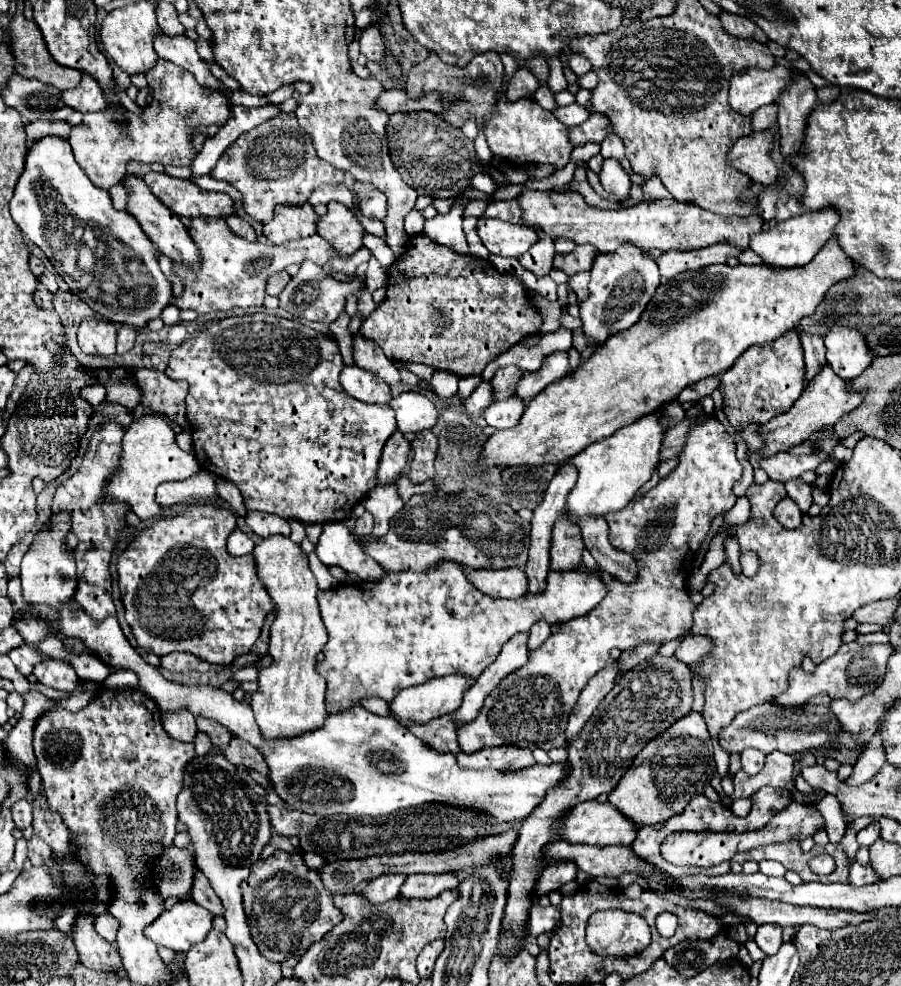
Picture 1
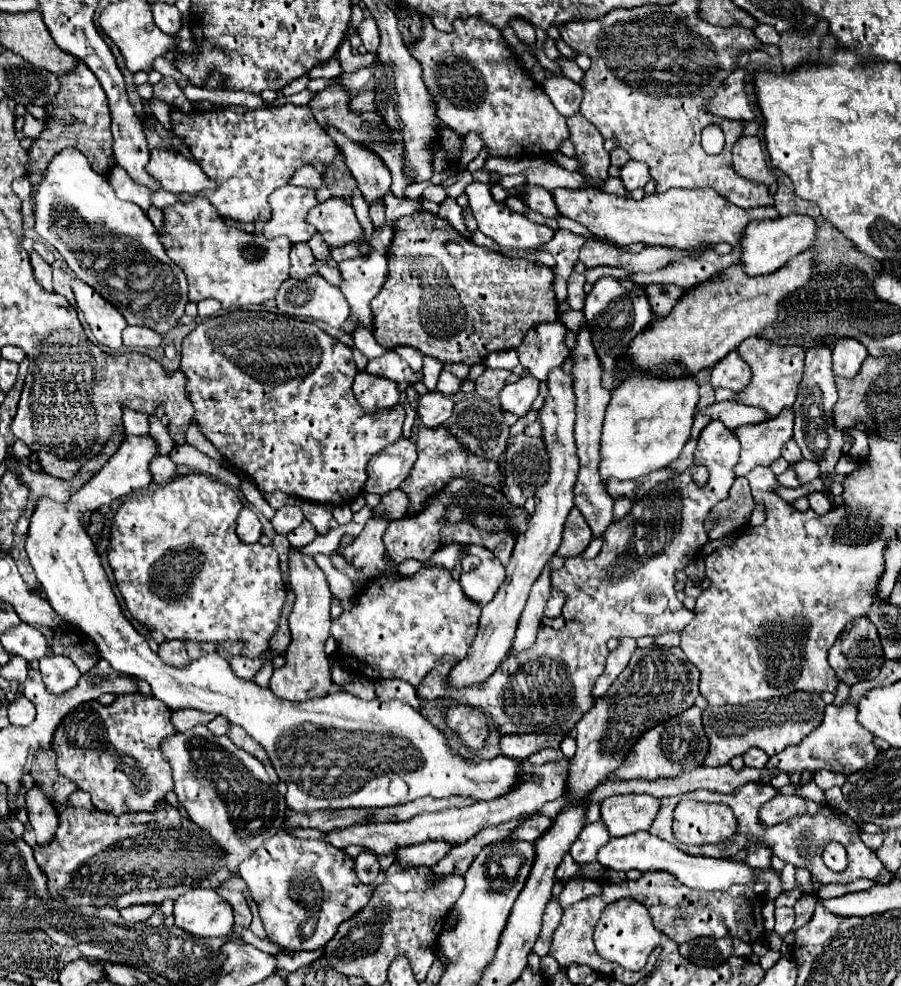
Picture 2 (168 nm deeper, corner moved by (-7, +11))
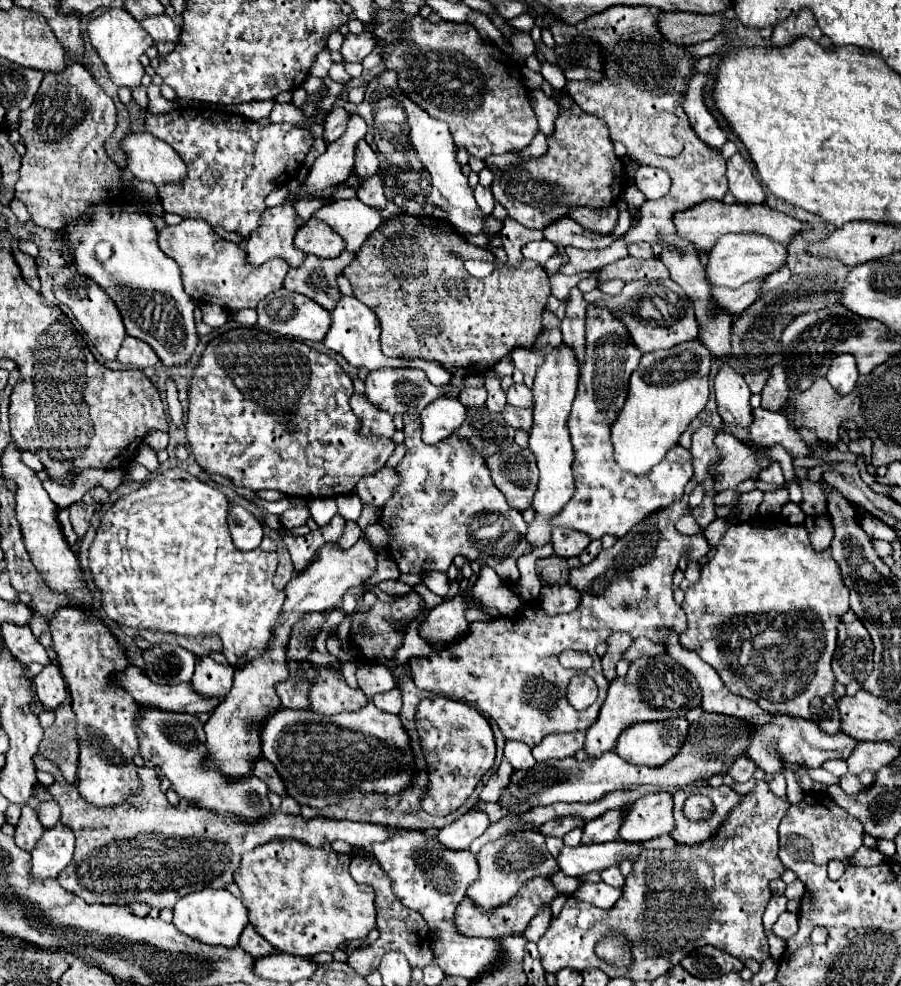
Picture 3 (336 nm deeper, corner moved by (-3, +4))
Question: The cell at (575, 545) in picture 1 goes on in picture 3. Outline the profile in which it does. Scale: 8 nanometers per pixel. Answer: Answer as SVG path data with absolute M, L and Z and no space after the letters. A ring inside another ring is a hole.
M553 528L553 548L555 554L561 558L579 556L587 546L591 538L583 532L573 532L569 528Z

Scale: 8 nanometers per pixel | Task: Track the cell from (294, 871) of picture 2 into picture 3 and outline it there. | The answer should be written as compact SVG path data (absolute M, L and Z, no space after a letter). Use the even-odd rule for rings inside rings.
M271 840L241 858L235 872L235 884L241 890L241 900L249 908L249 922L273 948L295 956L313 956L319 952L333 954L341 942L365 938L375 928L373 888L357 884L349 874L351 858L333 852L331 848L309 848L299 840Z

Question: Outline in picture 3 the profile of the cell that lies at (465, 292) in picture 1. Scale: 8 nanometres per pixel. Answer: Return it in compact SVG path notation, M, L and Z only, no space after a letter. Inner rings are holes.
M401 212L369 234L343 274L351 282L355 296L377 314L385 356L435 360L455 376L465 378L467 374L485 374L513 350L529 348L535 342L541 332L541 314L551 296L549 276L543 266L523 258L519 264L499 266L491 276L479 280L465 270L469 258L483 258L483 250L469 244L451 224L439 218Z

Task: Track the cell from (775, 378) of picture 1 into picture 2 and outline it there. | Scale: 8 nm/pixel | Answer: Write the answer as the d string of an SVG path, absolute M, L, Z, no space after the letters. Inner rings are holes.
M749 337L737 347L741 359L751 367L751 381L735 397L737 403L745 403L757 409L763 409L769 419L777 417L781 409L791 407L797 397L799 383L803 379L803 359L805 349L801 345L781 345L763 337Z

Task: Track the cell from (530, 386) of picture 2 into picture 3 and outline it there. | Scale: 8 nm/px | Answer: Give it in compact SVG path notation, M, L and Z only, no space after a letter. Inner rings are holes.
M511 384L507 390L507 402L517 408L531 408L533 392L525 384Z

